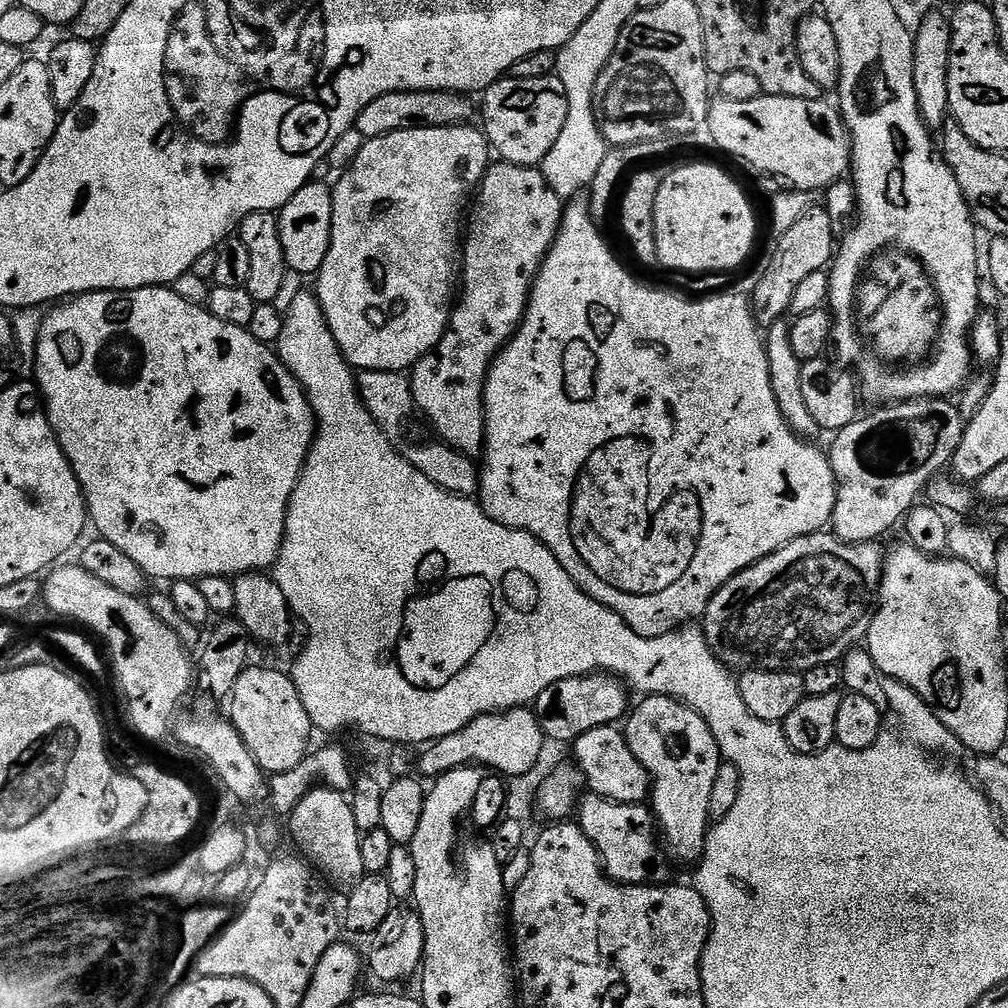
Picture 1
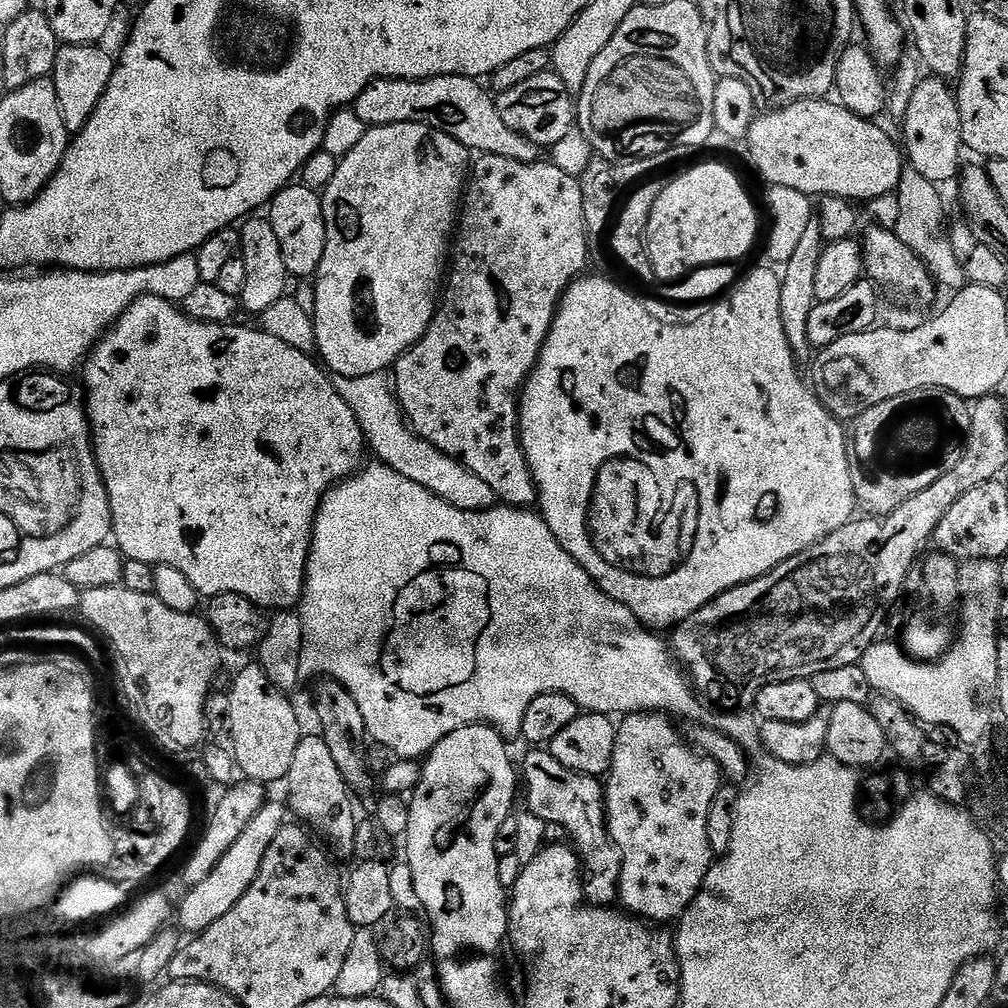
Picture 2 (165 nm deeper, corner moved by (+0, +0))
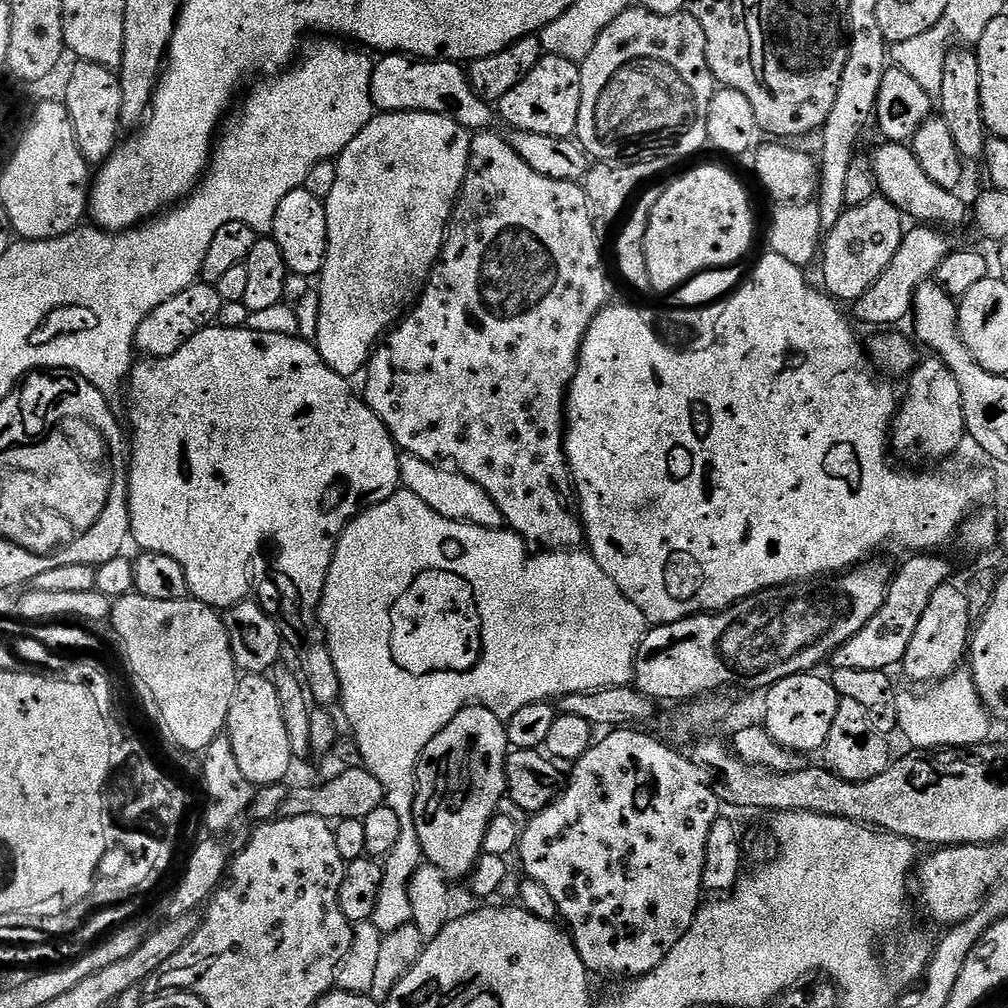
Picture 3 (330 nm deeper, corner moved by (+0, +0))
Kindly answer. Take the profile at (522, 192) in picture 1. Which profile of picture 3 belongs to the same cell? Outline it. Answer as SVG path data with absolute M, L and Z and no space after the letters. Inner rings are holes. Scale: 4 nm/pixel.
M485 130L475 133L472 137L472 149L470 150L470 158L468 159L468 169L466 170L464 186L460 189L460 198L456 201L456 207L452 209L452 220L448 223L448 234L444 237L444 248L440 251L440 257L436 260L436 264L432 268L432 273L428 275L428 282L424 285L414 307L375 345L372 357L368 359L366 365L366 375L363 377L363 380L365 380L362 399L370 406L370 410L374 410L374 414L378 414L378 418L382 418L386 430L392 435L392 440L396 443L397 449L401 453L413 456L415 459L425 460L426 463L437 466L451 466L466 478L472 479L478 486L482 486L483 490L486 490L490 494L490 498L494 500L494 505L504 515L505 525L511 531L520 535L529 545L535 546L535 544L540 544L536 546L544 550L576 550L585 543L584 522L578 515L577 509L575 512L574 509L568 508L568 499L571 501L574 496L574 474L568 468L568 457L566 455L566 401L569 388L576 379L576 371L582 359L584 339L589 330L592 329L594 321L598 319L601 312L605 311L606 305L609 303L608 276L604 273L604 256L600 253L602 237L596 232L596 223L592 221L592 207L588 204L583 187L577 181L542 178L542 174L538 174L538 170L530 170L528 163L513 150L511 143L505 137L503 140L502 137L495 136L494 133L495 131Z

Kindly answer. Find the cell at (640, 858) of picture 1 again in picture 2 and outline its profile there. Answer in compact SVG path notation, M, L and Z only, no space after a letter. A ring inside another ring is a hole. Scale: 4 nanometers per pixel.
M532 750L522 764L522 800L540 820L561 828L574 845L582 865L584 899L591 907L615 905L620 886L620 853L608 833L608 815L604 812L604 790L595 776L583 776L558 762L551 751Z

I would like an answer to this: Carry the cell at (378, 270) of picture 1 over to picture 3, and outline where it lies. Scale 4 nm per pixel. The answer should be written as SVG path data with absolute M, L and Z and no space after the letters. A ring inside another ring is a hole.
M386 112L373 115L372 121L364 127L362 134L358 134L358 138L354 138L354 142L350 142L350 146L346 146L346 150L340 153L336 160L338 182L334 182L334 190L330 190L327 200L324 201L328 253L324 270L318 277L321 312L318 314L317 336L314 343L316 349L320 351L320 357L326 362L326 366L330 366L330 370L334 370L340 376L353 378L352 376L358 375L359 377L365 371L368 359L372 357L374 345L401 319L405 310L415 305L424 285L427 284L428 275L432 273L432 268L440 257L440 251L444 248L444 237L448 234L448 223L452 220L452 209L456 207L456 201L460 198L460 189L464 186L472 149L472 137L473 133L468 129L442 114Z

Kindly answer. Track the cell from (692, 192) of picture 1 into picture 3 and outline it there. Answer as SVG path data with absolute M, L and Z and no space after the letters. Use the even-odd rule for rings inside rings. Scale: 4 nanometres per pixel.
M708 164L705 168L696 168L693 172L688 172L685 176L680 176L667 189L661 191L658 198L658 206L650 214L650 222L646 226L646 270L650 270L650 289L655 292L672 292L679 284L687 282L691 276L696 276L699 272L708 272L711 268L728 268L731 264L736 264L748 252L748 247L752 244L752 204L748 201L748 196L744 193L744 188L727 172L724 168L715 168Z

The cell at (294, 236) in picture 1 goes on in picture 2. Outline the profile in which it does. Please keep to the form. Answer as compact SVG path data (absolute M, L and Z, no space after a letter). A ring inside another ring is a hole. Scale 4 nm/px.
M293 182L270 201L271 208L274 235L282 246L282 259L286 262L289 276L315 277L322 254L326 254L326 222L321 193L310 190L305 184Z

